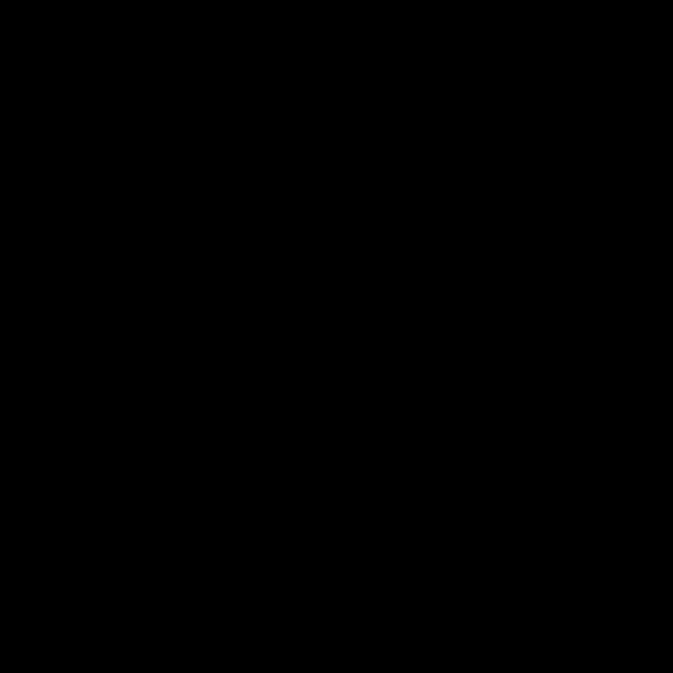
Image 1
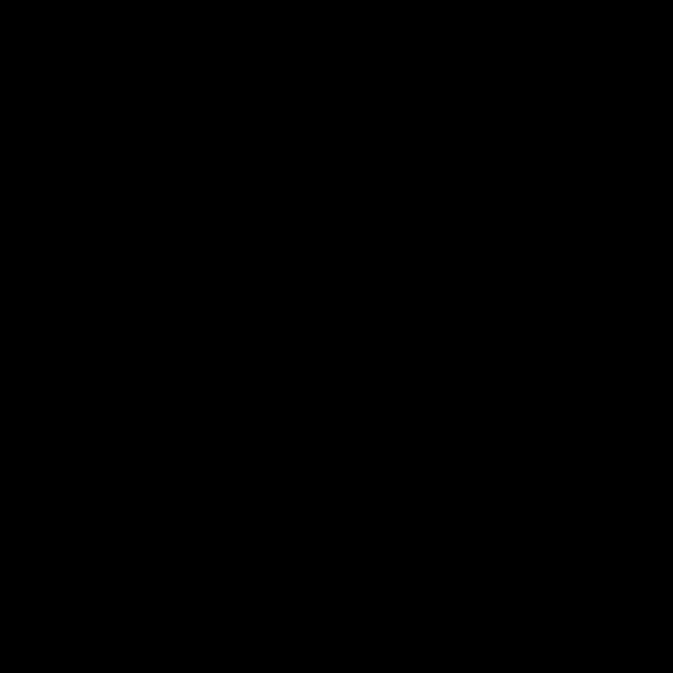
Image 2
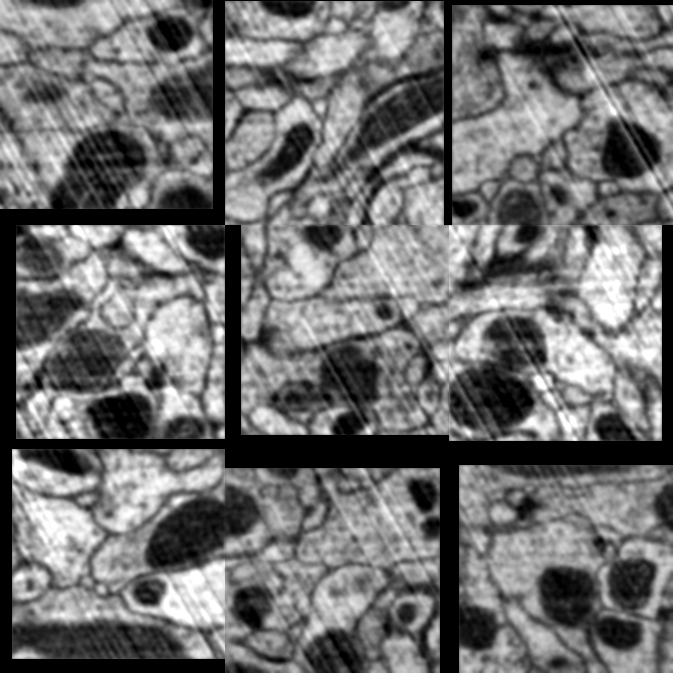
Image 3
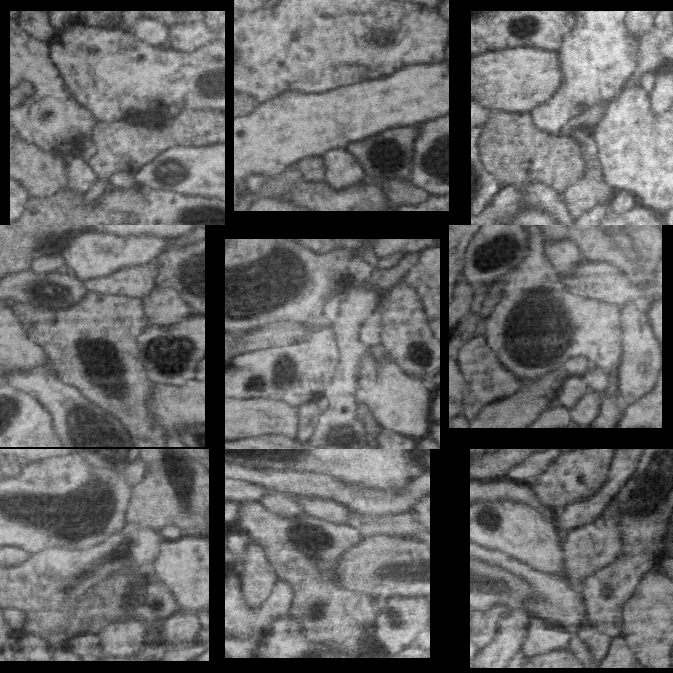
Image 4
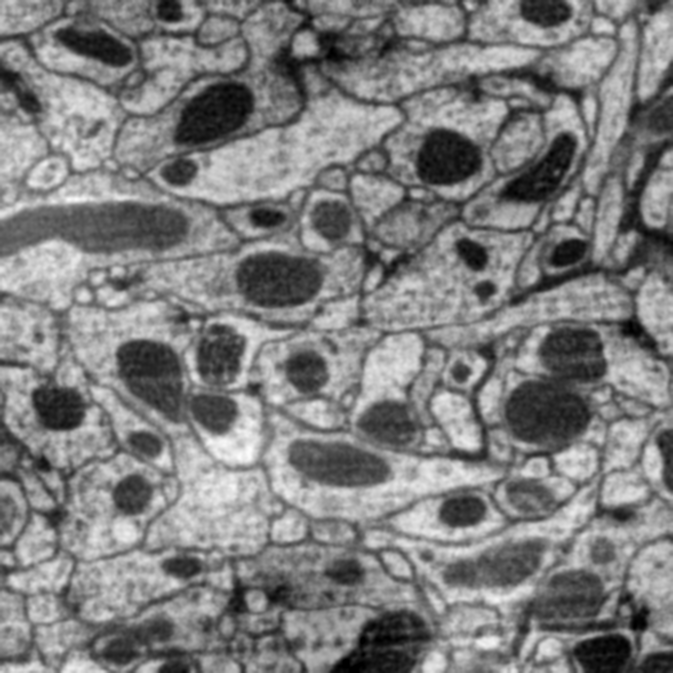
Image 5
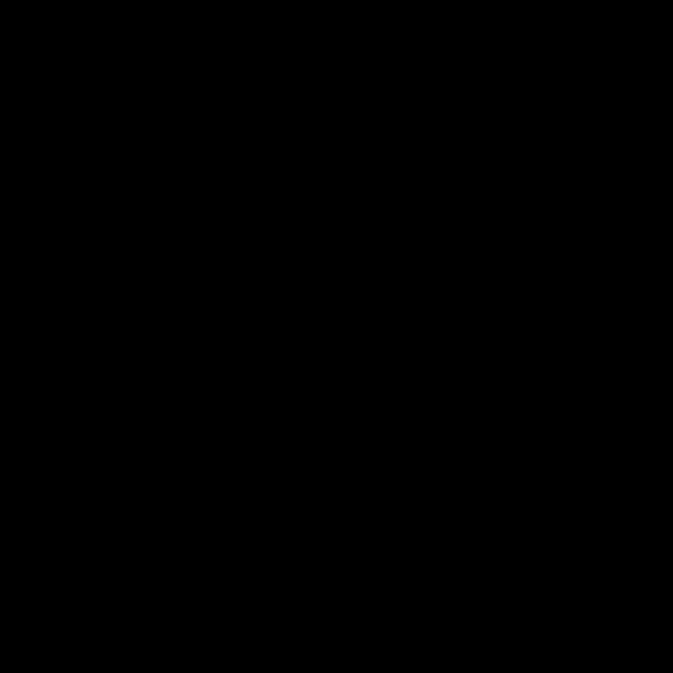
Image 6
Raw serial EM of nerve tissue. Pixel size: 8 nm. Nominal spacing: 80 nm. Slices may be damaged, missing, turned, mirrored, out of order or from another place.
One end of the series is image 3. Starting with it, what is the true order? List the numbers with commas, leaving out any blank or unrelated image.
3, 5, 4

